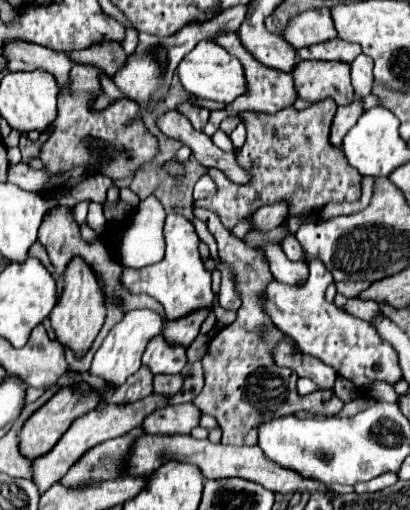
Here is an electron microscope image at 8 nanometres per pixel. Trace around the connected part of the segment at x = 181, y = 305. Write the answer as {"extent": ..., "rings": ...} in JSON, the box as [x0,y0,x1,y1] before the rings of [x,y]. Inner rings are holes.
{"extent":[123,213,213,320],"rings":[[[177,213],[167,214],[165,219],[165,258],[155,266],[145,266],[143,270],[123,270],[123,286],[135,294],[153,296],[165,310],[167,320],[179,320],[195,310],[213,306],[211,274],[203,270],[203,260],[199,256],[199,236],[193,224]]]}

